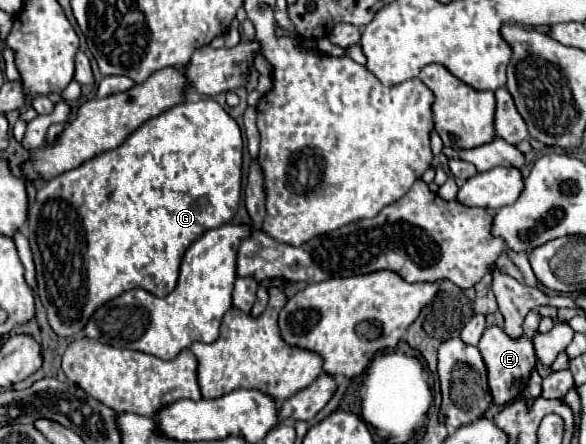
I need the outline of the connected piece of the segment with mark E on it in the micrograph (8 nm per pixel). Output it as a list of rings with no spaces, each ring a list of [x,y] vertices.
[[[491,325],[483,331],[483,337],[481,337],[477,347],[479,347],[481,355],[485,357],[485,365],[489,369],[489,387],[493,393],[493,405],[511,403],[517,397],[517,393],[525,387],[525,381],[527,381],[531,369],[535,367],[533,341],[527,335],[513,339],[505,333],[503,327]]]

